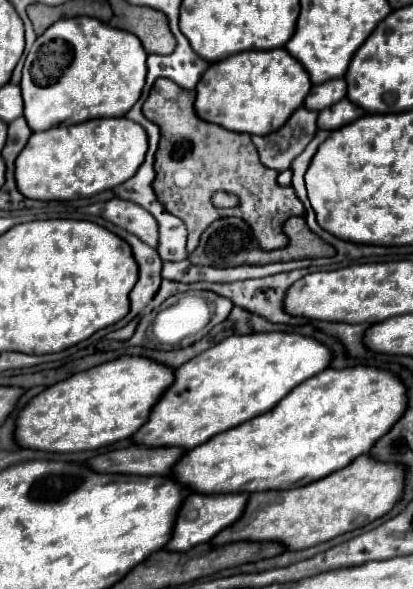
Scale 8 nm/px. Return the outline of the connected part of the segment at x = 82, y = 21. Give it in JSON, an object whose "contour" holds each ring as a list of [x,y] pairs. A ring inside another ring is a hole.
{"contour":[[[63,18],[31,46],[21,78],[25,120],[33,132],[95,118],[125,116],[139,100],[147,76],[147,52],[131,32],[89,18]]]}

